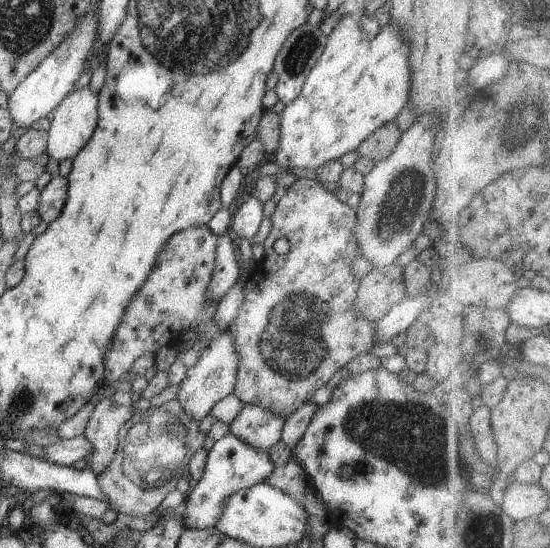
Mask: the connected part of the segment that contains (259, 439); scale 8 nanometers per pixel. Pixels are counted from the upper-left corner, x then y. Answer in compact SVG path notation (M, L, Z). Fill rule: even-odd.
M249 403L231 421L229 433L251 447L268 451L281 440L283 427L288 417L289 415L285 415L285 413L277 415L259 405Z

